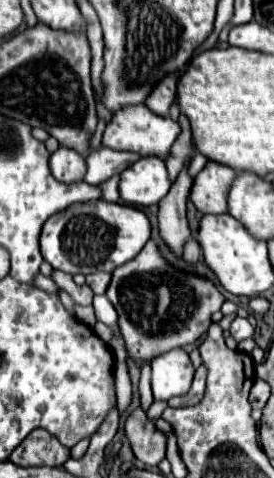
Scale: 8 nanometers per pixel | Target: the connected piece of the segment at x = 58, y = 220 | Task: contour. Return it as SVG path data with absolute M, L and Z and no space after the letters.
M86 201L70 205L56 215L52 215L40 235L40 251L42 257L54 267L64 273L88 275L94 271L112 273L112 269L132 261L136 253L146 245L150 239L152 227L148 217L134 207L108 203L108 201Z

